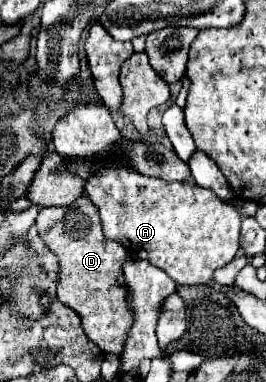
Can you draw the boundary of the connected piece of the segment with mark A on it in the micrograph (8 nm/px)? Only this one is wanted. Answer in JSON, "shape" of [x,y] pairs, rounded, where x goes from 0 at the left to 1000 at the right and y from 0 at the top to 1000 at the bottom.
{"shape":[[[436,424],[391,429],[398,435],[323,476],[323,508],[376,550],[398,623],[459,634],[496,670],[549,675],[579,696],[602,696],[669,743],[767,743],[805,707],[857,691],[887,670],[902,649],[902,560],[872,534],[812,518],[797,497],[767,497],[722,476],[617,476],[534,461],[496,440],[451,429],[436,435]]]}

